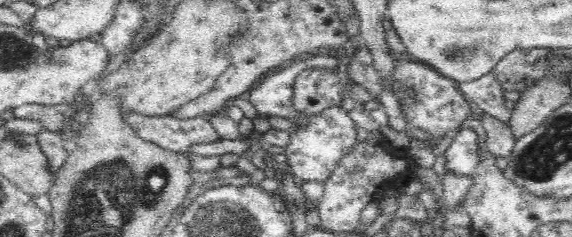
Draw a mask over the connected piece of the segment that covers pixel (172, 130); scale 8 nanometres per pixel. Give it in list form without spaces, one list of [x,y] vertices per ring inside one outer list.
[[[126,113],[126,125],[142,140],[160,146],[168,151],[193,153],[194,146],[217,142],[221,137],[206,118],[180,119],[142,119]]]

